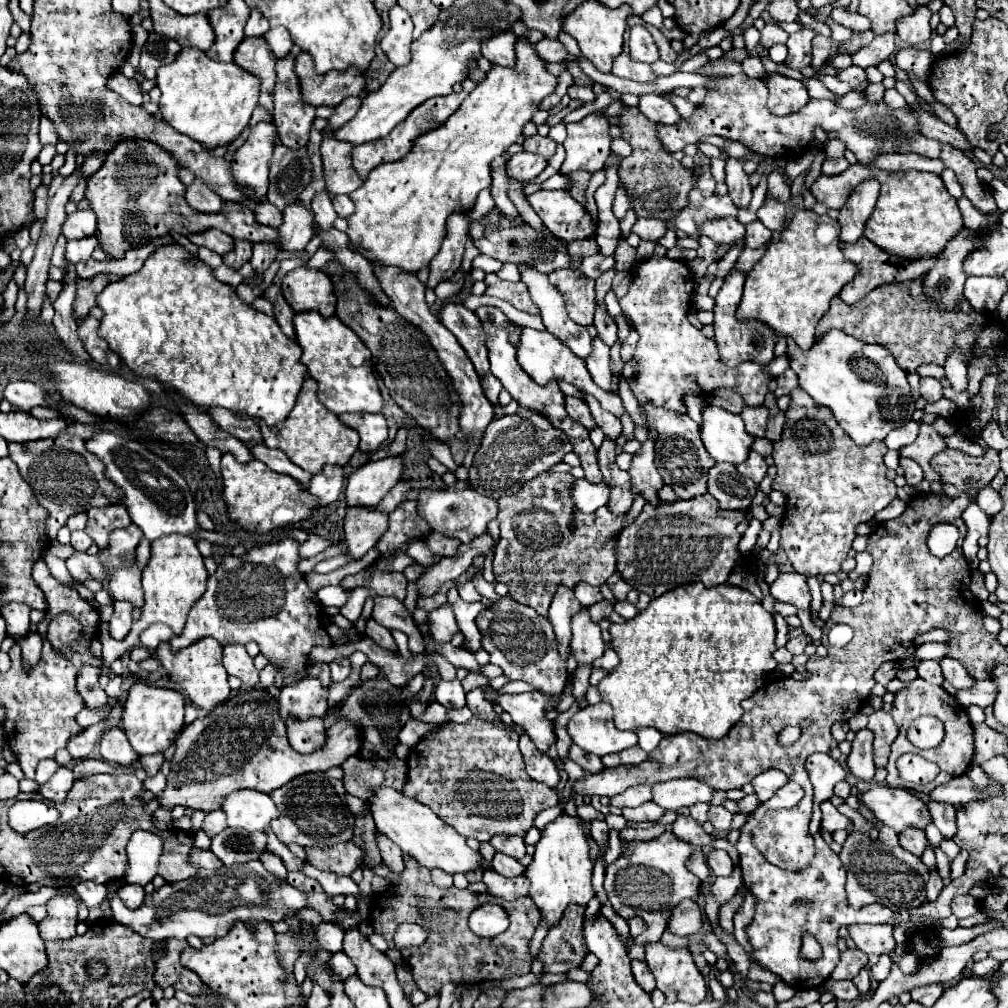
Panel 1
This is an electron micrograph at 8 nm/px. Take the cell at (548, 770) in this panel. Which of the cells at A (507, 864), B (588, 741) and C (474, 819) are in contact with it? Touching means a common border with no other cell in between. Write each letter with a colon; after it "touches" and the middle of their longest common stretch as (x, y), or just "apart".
A: apart
B: apart
C: touches (525, 766)

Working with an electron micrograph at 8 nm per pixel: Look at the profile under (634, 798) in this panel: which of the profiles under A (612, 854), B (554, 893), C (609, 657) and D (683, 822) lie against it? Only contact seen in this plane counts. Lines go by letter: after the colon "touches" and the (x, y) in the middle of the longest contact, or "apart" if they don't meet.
A: apart
B: apart
C: apart
D: apart

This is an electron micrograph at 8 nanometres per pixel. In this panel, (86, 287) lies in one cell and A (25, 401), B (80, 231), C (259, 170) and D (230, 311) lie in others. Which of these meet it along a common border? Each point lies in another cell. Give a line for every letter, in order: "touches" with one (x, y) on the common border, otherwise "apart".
A: apart
B: apart
C: apart
D: touches (101, 291)

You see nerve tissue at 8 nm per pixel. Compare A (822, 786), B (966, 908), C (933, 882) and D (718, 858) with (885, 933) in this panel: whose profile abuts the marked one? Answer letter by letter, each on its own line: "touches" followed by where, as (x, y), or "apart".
A: touches (866, 922)
B: apart
C: apart
D: apart

